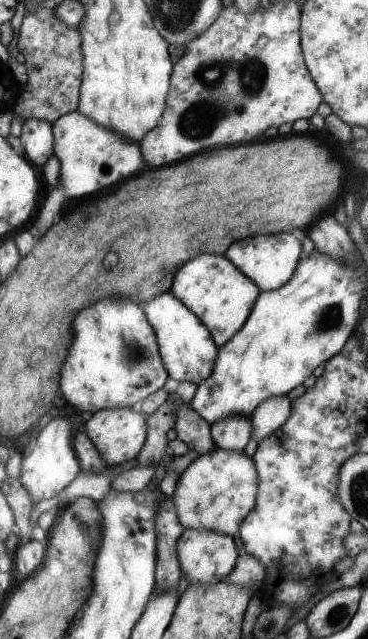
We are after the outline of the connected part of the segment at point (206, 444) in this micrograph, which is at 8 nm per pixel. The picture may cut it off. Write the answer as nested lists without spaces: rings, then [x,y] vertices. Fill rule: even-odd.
[[[174,388],[168,392],[169,401],[176,406],[176,420],[174,420],[174,430],[178,440],[182,440],[186,444],[188,450],[196,452],[198,456],[212,452],[216,447],[212,440],[209,425],[206,424],[190,408],[189,404],[184,401],[174,392]]]

